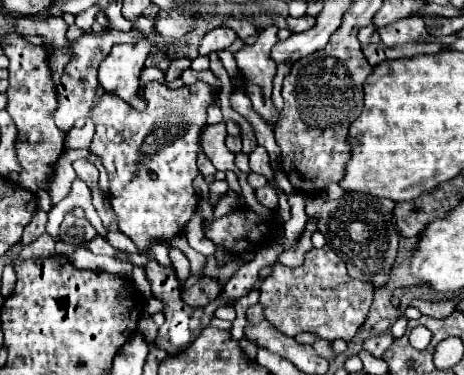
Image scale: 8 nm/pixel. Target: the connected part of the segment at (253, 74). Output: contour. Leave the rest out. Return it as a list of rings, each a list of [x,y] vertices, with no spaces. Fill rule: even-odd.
[[[273,24],[257,35],[257,41],[253,45],[245,45],[235,53],[239,73],[245,79],[245,95],[253,101],[253,109],[269,125],[277,123],[279,119],[279,113],[275,113],[271,103],[275,63],[270,57],[270,51],[279,41],[275,35],[277,32],[278,28]]]

